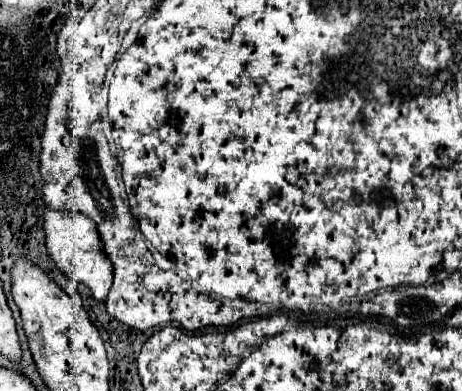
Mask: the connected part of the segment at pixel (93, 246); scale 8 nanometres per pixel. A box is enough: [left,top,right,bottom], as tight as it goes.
[43,208,113,300]

